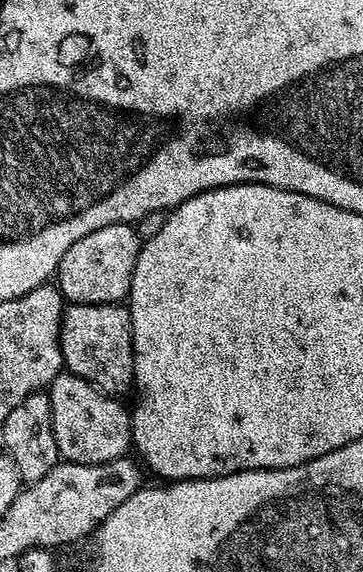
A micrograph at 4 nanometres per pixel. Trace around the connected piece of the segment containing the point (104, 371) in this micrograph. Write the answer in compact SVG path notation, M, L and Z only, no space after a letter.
M121 303L66 306L61 317L61 362L68 374L87 381L104 395L125 397L128 391L130 394L135 387L135 353L128 306Z

